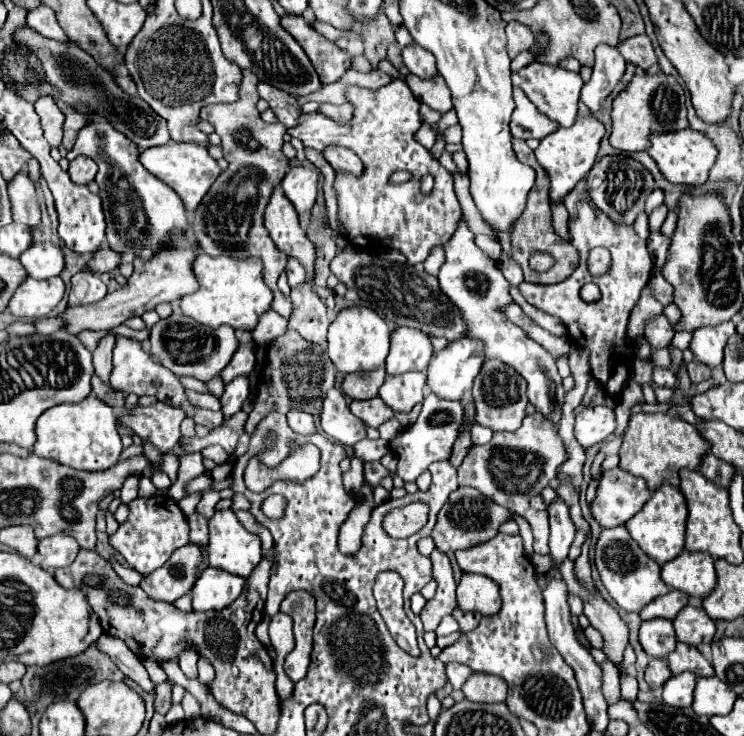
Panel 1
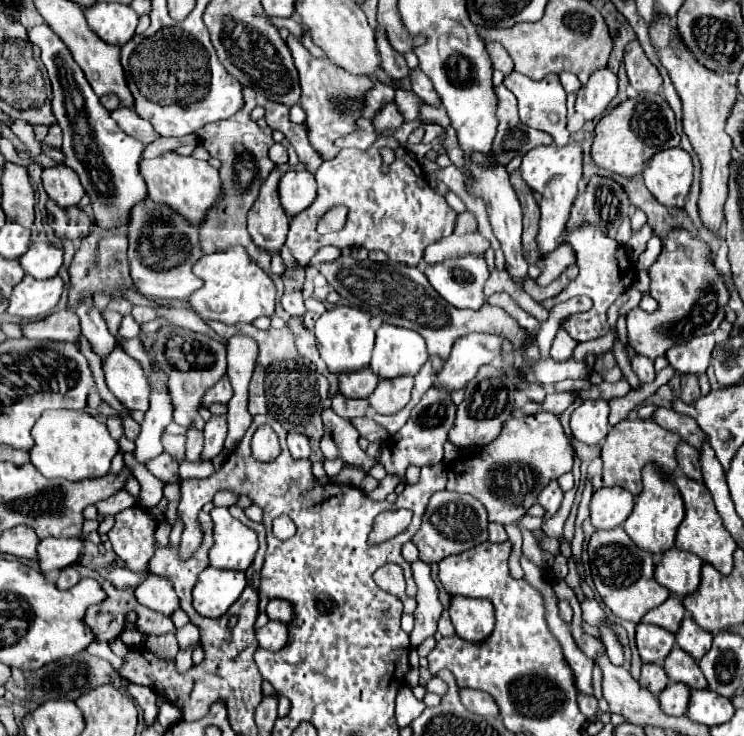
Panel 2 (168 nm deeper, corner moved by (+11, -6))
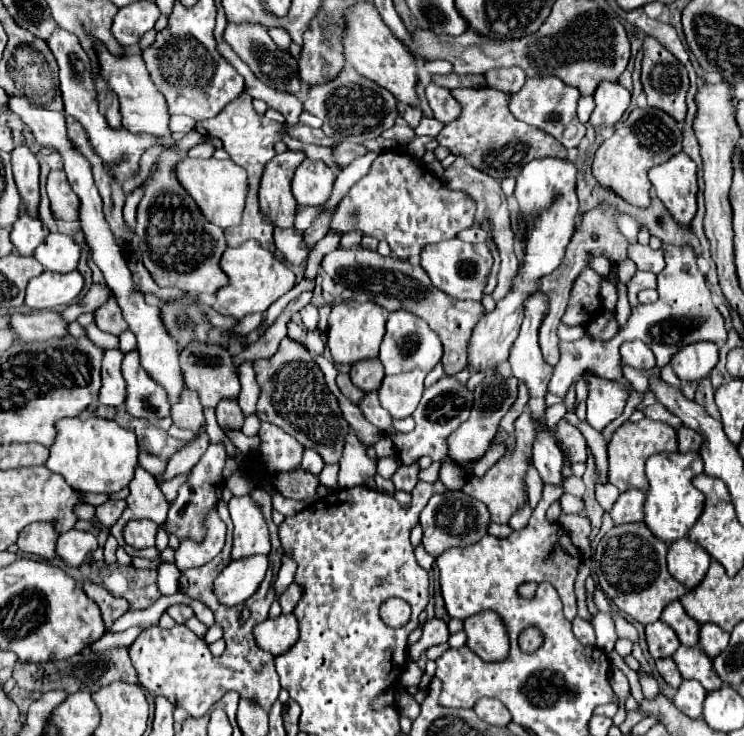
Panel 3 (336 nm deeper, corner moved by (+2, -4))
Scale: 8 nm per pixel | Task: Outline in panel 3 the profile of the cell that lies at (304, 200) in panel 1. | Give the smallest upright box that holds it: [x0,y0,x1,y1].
[292,159,336,205]

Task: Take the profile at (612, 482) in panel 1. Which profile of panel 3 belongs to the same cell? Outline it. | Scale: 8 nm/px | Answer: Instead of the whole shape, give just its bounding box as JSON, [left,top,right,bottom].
[610,489,644,525]

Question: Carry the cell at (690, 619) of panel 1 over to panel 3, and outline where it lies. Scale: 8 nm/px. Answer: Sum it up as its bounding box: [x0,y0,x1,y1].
[698,623,728,659]

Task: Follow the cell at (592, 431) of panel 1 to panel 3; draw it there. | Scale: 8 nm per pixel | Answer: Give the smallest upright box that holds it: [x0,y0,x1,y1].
[586,377,628,431]

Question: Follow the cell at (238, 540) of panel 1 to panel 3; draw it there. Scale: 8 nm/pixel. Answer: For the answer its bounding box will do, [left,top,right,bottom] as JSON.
[228,495,270,559]

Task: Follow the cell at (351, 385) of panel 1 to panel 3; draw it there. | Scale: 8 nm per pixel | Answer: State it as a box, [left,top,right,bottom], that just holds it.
[350,359,384,393]

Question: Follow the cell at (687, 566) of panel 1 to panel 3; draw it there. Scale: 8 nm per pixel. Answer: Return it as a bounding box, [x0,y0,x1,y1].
[668,539,710,589]

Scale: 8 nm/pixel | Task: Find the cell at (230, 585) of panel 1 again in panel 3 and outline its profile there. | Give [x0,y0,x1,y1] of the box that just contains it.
[214,555,268,607]

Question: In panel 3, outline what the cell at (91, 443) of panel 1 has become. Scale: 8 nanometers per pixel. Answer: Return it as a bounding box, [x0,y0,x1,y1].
[46,417,138,493]

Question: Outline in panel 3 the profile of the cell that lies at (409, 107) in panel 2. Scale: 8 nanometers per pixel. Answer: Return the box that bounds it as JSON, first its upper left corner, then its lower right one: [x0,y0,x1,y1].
[404,105,422,127]

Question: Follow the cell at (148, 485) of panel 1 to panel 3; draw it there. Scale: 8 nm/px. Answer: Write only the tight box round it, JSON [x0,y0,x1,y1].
[96,499,126,527]

